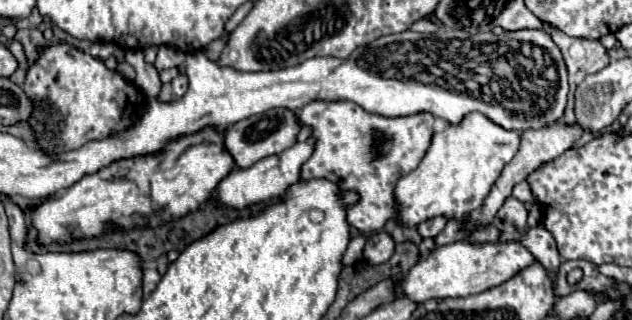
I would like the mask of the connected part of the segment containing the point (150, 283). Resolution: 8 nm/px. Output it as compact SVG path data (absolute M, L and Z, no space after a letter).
M143 269L143 293L145 293L145 297L155 291L159 279L161 279L161 275L157 273L157 269Z

